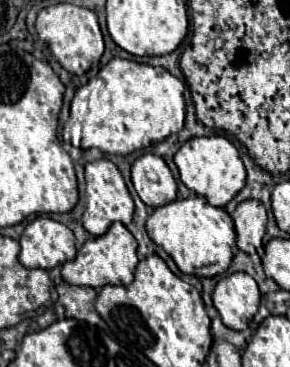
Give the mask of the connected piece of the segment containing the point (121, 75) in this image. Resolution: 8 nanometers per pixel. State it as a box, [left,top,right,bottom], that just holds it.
[63,58,185,154]

